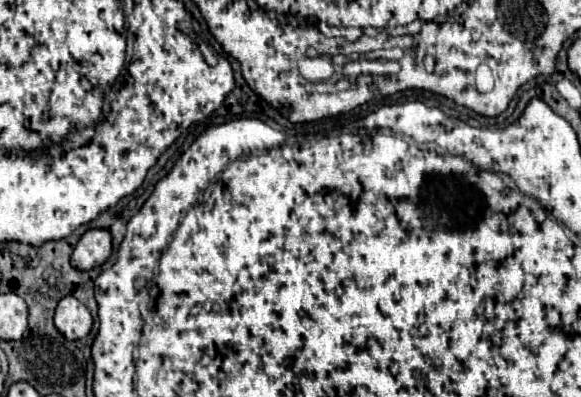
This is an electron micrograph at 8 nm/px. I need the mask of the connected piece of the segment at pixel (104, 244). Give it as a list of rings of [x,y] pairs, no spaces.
[[[105,228],[87,230],[71,254],[71,264],[79,270],[101,266],[111,256],[111,234]]]

